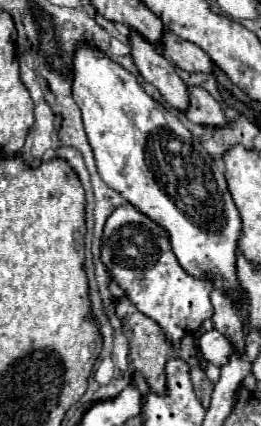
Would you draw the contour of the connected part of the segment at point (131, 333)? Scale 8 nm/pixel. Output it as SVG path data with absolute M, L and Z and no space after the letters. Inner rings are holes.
M124 297L124 299L118 299L118 303L116 303L116 313L118 313L118 317L120 317L122 325L124 325L124 333L126 333L128 339L130 339L132 365L134 365L134 369L138 369L138 371L146 377L150 389L152 389L156 395L164 395L164 393L166 393L166 375L164 375L166 363L168 363L170 359L174 359L174 357L184 359L184 361L188 363L188 367L190 367L190 379L192 379L194 391L196 391L200 403L202 403L204 409L206 409L206 407L210 405L212 381L206 377L206 373L204 373L204 371L200 369L200 365L198 365L198 351L196 351L196 345L194 345L192 335L184 335L178 343L170 343L170 341L164 337L160 325L158 325L156 321L152 321L150 317L146 317L144 313L140 313L140 311L130 303L130 299L126 299L126 297Z

